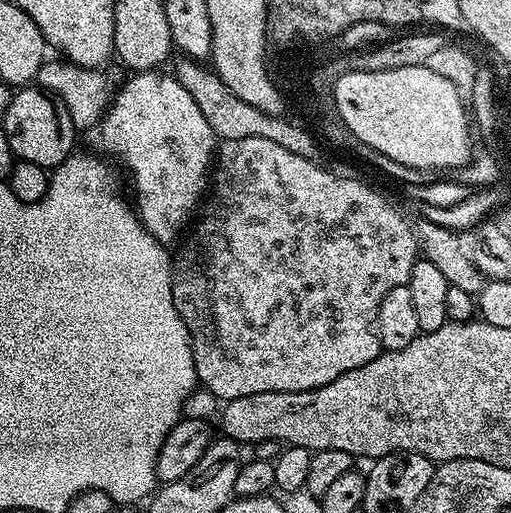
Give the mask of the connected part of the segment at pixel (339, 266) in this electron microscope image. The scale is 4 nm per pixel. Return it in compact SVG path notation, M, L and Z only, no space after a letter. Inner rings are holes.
M263 137L226 139L216 148L215 166L211 171L211 190L191 230L180 240L181 248L175 251L171 262L173 300L175 309L179 309L179 317L183 317L189 330L197 382L220 401L251 397L251 393L306 391L322 387L351 369L359 369L359 365L367 365L367 361L375 361L375 357L383 350L377 336L379 305L383 297L391 293L391 289L408 284L411 269L417 264L419 248L413 223L405 220L405 215L399 208L392 207L379 192L372 191L367 184L360 183L357 179L348 179L345 175L336 175L335 172L320 167L321 165L307 157L298 157L296 153L283 149L283 145L275 145L275 141L267 141Z

